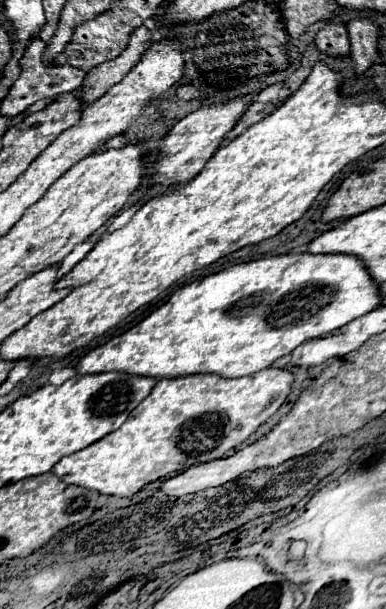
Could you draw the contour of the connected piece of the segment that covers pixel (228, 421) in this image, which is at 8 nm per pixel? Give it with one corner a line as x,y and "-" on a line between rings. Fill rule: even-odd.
266,368
234,380
216,374
192,374
186,378
158,380
152,392
140,402
140,408
134,408
132,416
128,416
128,420
116,432
110,432
108,436
96,440
96,444
90,444
88,448
84,448
84,452
66,456
64,460
60,460
60,464
56,464
56,468
52,468
52,472
66,484
76,484
100,494
134,496
148,482
168,478
194,464
226,456
280,408
290,392
292,380
294,376
288,370
280,368

